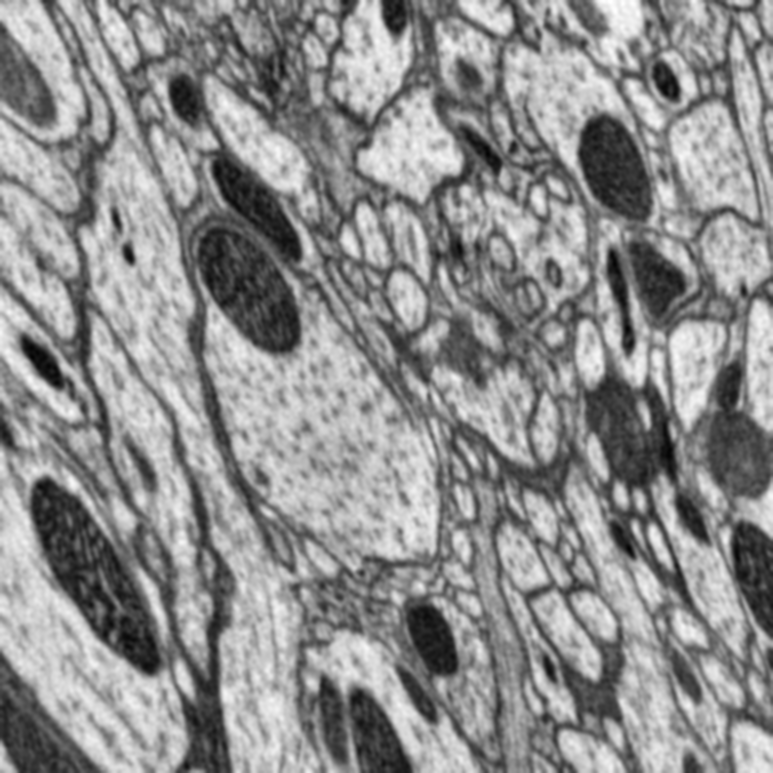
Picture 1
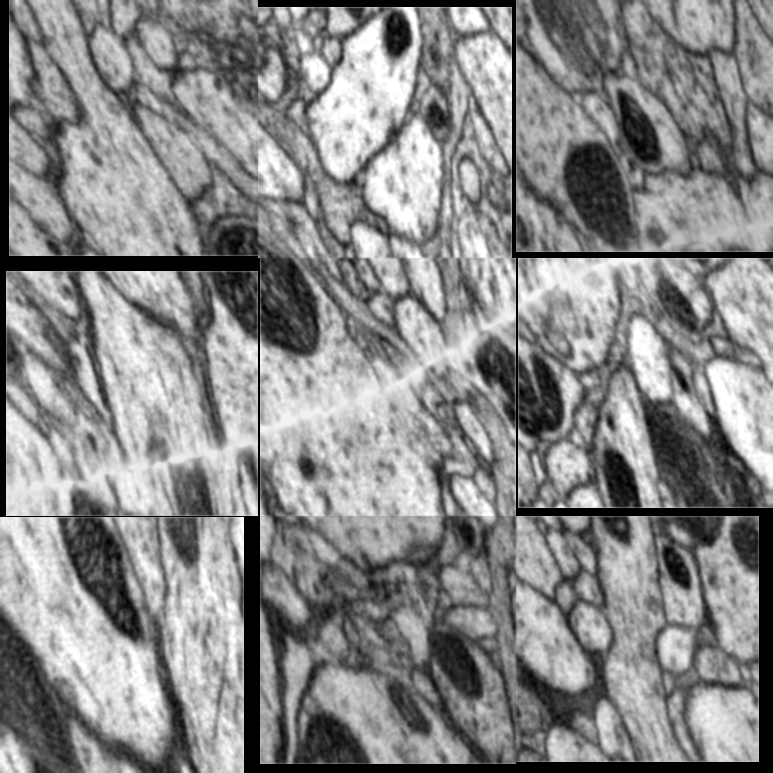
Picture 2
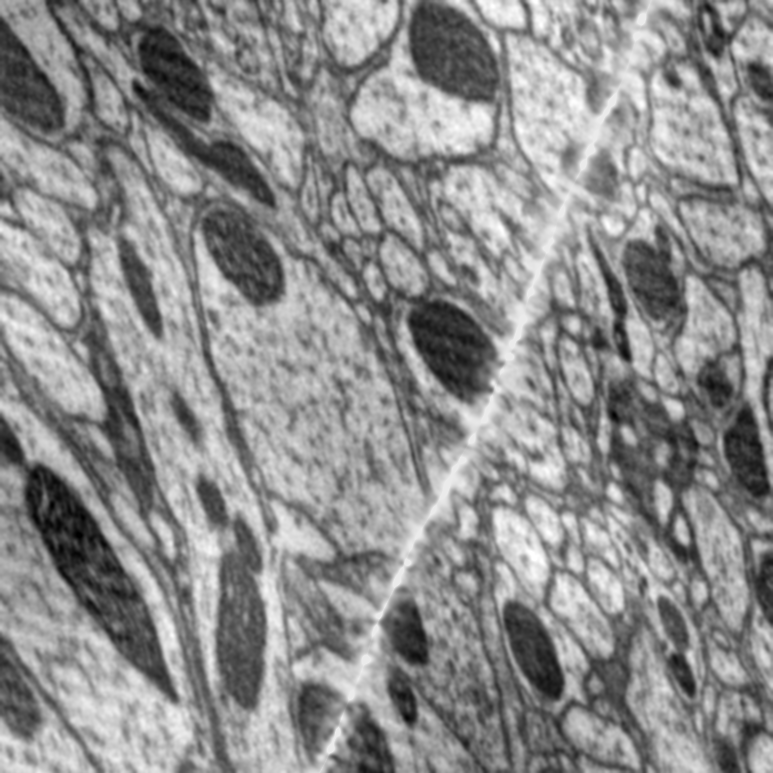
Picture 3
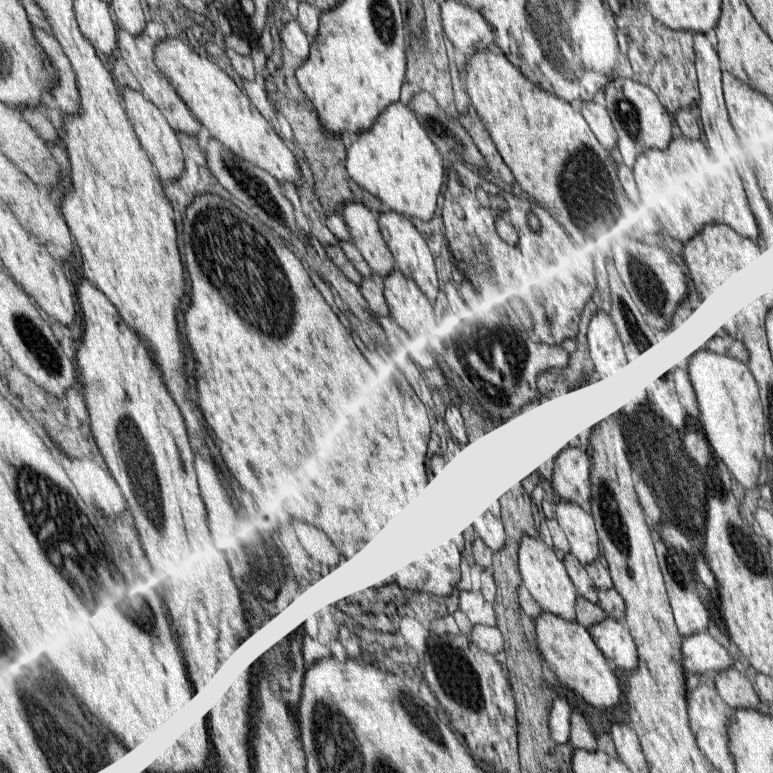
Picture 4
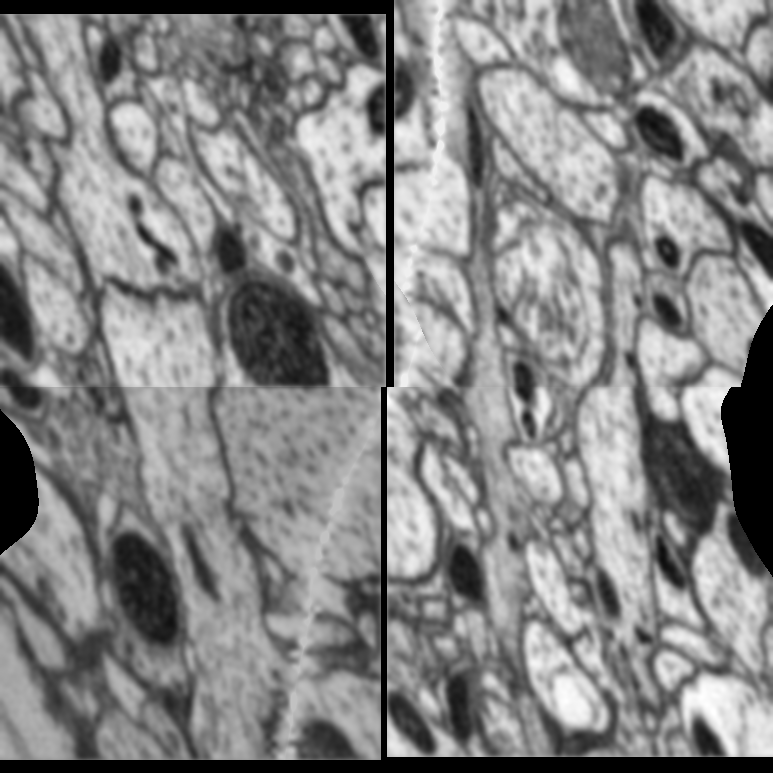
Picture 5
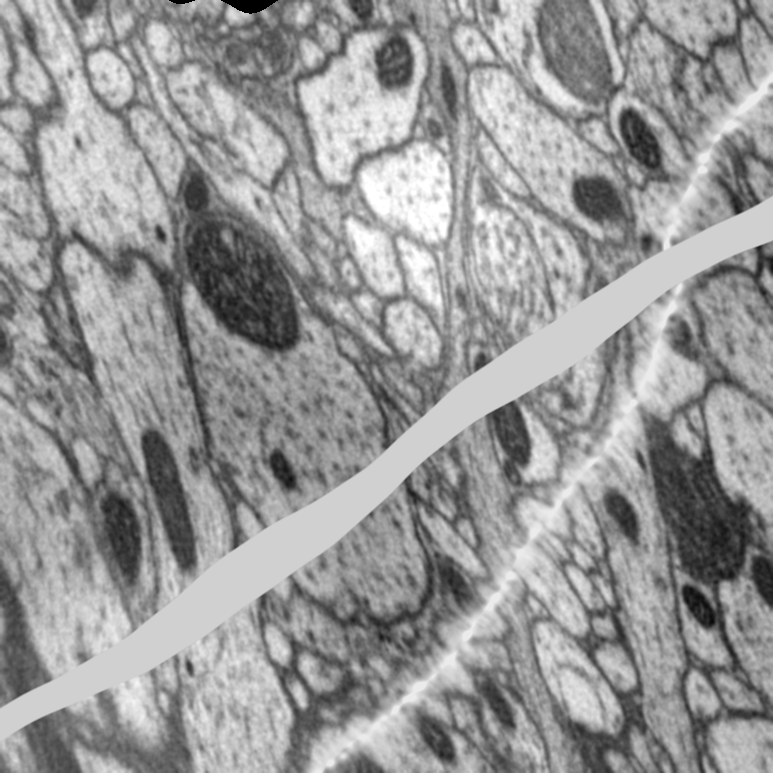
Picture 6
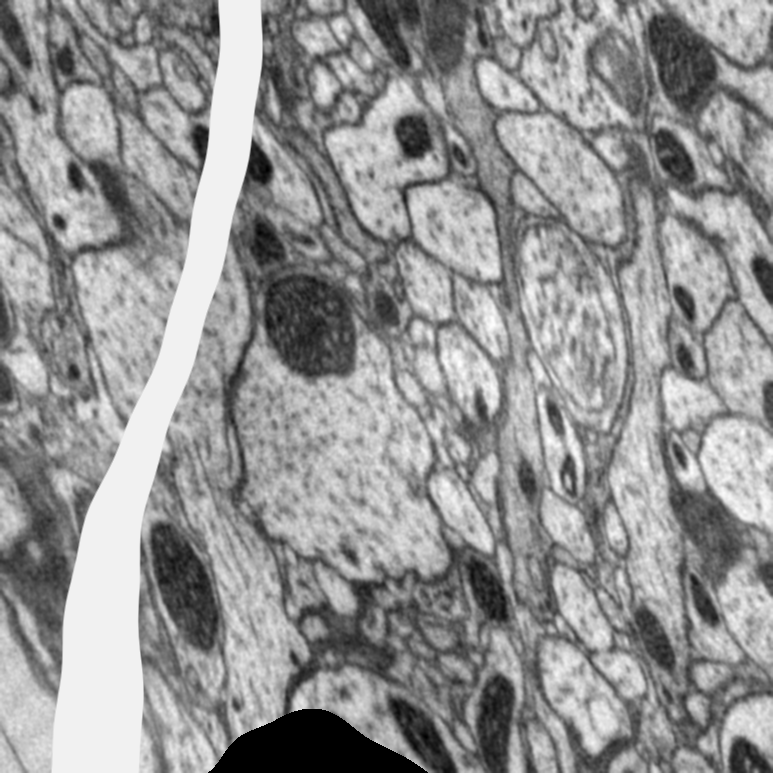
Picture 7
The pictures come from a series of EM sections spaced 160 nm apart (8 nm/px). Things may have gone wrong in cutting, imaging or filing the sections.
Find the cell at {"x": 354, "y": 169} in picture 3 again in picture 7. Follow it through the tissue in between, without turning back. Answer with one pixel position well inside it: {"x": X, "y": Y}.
{"x": 431, "y": 289}

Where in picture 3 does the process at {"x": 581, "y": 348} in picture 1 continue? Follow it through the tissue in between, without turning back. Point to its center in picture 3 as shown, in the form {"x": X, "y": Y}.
{"x": 575, "y": 366}

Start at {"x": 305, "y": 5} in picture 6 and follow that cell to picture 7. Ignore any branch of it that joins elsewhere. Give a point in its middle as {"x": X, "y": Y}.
{"x": 326, "y": 88}

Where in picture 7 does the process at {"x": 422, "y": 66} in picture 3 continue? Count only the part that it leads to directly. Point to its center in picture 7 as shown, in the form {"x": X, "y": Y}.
{"x": 458, "y": 224}

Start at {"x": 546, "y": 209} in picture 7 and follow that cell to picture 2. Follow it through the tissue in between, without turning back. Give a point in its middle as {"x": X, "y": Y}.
{"x": 487, "y": 142}

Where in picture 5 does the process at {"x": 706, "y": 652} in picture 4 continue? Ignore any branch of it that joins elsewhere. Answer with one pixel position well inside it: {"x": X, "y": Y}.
{"x": 669, "y": 669}

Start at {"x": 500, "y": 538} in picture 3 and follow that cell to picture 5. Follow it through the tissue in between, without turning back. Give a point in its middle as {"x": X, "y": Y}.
{"x": 549, "y": 573}

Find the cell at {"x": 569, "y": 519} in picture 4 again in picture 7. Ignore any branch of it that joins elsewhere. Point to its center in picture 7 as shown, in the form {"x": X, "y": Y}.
{"x": 615, "y": 533}

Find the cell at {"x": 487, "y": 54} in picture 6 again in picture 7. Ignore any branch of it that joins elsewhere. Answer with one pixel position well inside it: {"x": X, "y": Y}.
{"x": 506, "y": 93}

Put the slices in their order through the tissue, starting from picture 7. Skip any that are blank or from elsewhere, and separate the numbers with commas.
7, 5, 6, 2, 4, 1, 3

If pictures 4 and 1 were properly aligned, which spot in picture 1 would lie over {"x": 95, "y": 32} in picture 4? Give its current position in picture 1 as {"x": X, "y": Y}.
{"x": 125, "y": 65}

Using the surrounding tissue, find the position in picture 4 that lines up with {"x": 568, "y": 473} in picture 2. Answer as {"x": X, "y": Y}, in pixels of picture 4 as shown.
{"x": 568, "y": 498}

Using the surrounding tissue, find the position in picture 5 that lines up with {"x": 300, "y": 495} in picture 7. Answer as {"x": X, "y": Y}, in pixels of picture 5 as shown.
{"x": 290, "y": 518}

